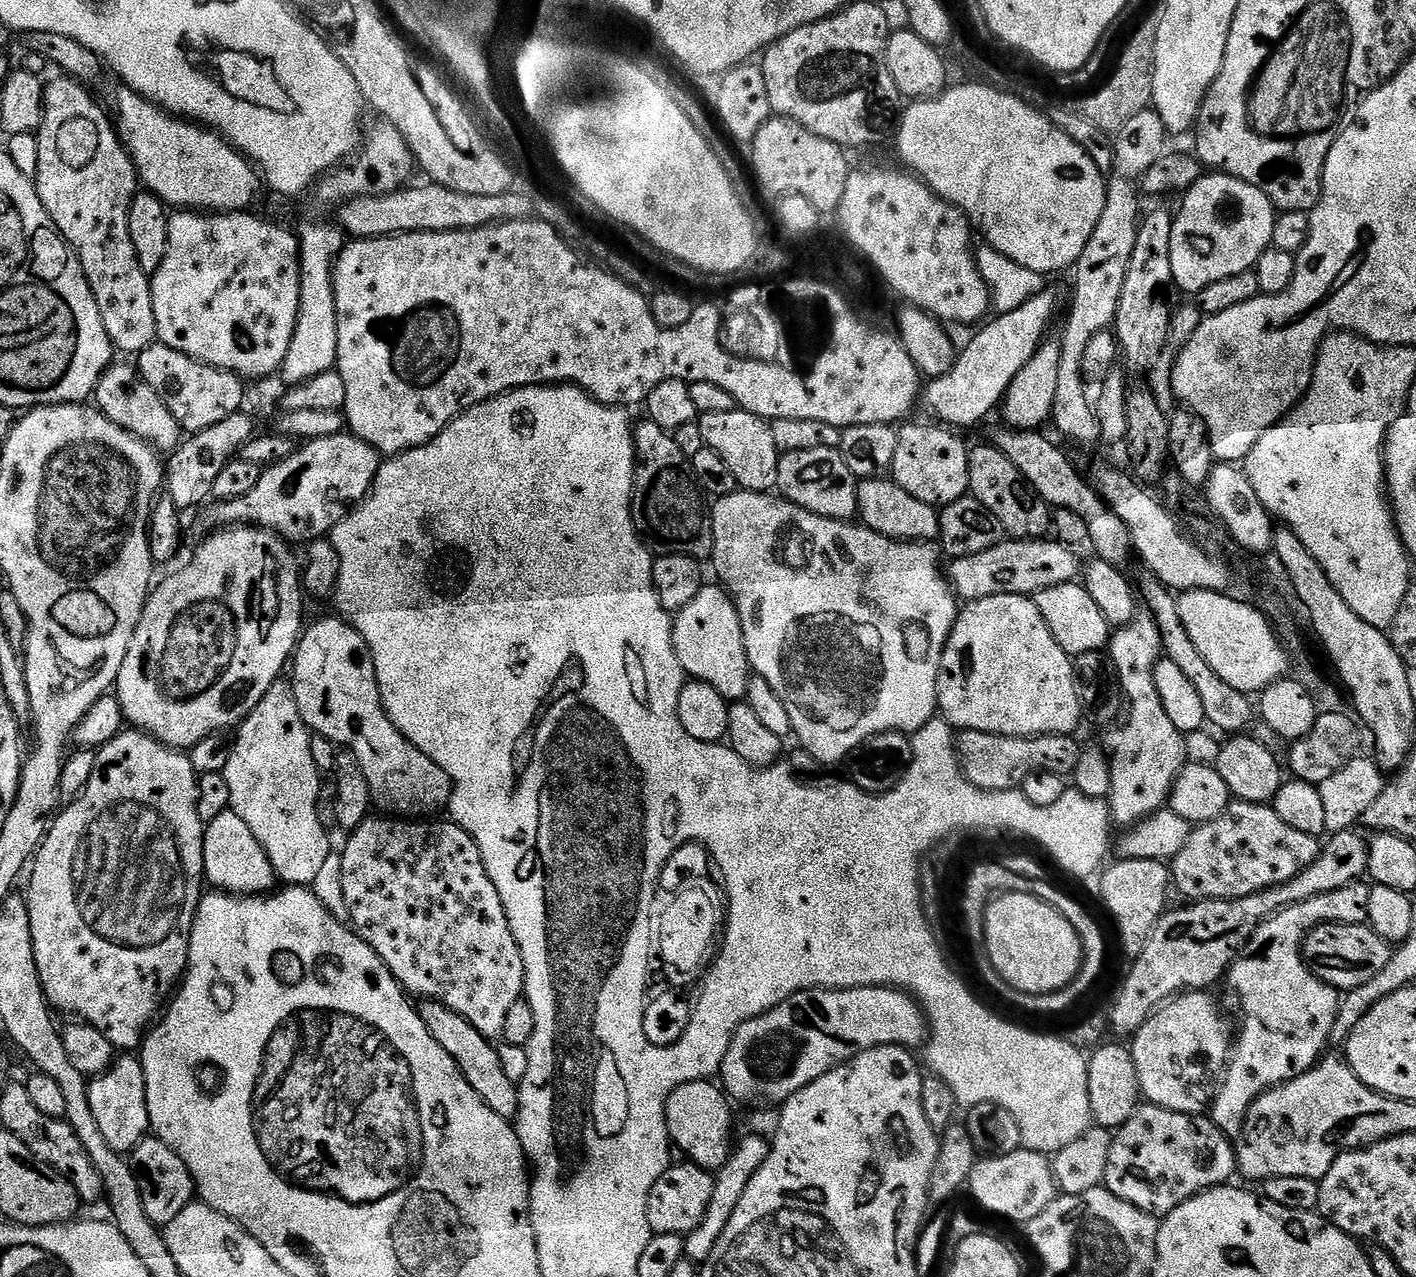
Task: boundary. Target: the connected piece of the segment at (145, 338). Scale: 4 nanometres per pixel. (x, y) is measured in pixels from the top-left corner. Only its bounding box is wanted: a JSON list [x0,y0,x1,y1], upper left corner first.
[34,78,157,354]

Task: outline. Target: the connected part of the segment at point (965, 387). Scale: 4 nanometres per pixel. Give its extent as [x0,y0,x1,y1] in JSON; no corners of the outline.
[922,291,1056,430]

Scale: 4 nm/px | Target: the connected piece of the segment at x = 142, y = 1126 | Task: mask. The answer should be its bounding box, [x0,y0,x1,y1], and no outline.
[88,1055,149,1153]

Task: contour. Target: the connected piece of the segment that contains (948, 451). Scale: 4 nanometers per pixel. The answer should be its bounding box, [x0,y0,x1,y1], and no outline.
[891,423,969,510]

